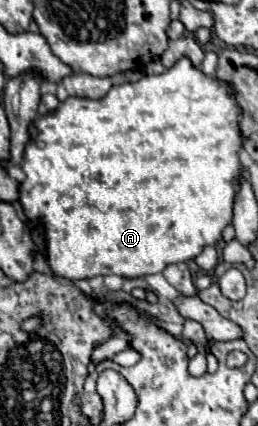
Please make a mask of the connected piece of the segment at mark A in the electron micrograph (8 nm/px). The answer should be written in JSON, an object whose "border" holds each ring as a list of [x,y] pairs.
{"border":[[[180,58],[172,68],[156,76],[144,76],[138,82],[128,82],[120,86],[112,86],[112,90],[100,98],[66,98],[54,114],[34,120],[30,128],[30,140],[24,152],[24,172],[26,180],[20,184],[20,206],[24,208],[24,216],[28,220],[40,218],[48,238],[48,266],[66,278],[94,278],[98,274],[120,274],[124,278],[138,278],[162,272],[168,264],[194,260],[204,246],[214,246],[222,238],[222,230],[232,222],[232,206],[236,198],[236,174],[242,174],[240,164],[240,148],[242,148],[242,132],[240,132],[242,110],[236,104],[236,96],[228,82],[220,82],[218,78],[206,76],[200,68],[196,68],[188,58]]]}

